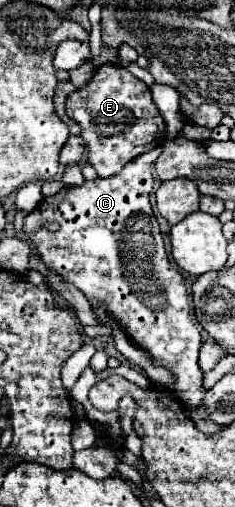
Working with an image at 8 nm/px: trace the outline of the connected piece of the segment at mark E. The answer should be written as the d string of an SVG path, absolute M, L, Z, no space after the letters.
M100 65L84 89L70 93L66 111L82 129L80 135L86 141L88 163L98 171L98 177L120 173L128 161L152 151L166 137L166 125L160 119L148 85L118 65Z

